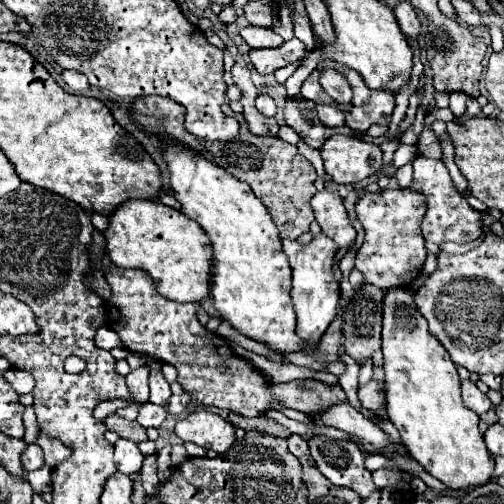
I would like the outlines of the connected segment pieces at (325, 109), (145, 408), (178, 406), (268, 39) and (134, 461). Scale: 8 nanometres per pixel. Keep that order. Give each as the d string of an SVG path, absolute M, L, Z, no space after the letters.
M318 105L316 113L326 127L340 127L344 125L344 113L334 105Z
M152 403L142 405L140 407L140 413L136 417L136 421L144 429L148 429L148 427L160 427L164 423L164 419L166 419L166 411L162 407L158 407L158 405L152 405Z
M186 392L182 395L172 395L172 397L168 399L168 403L166 403L164 409L166 409L170 415L180 415L180 413L184 413L184 409L188 407L190 399L190 394Z
M244 27L240 31L240 37L250 45L250 49L266 49L266 47L280 47L284 43L284 39L274 33L272 29L264 29L264 27Z
M118 439L114 443L114 463L120 473L126 473L126 475L138 473L142 467L142 461L144 461L144 455L140 453L134 441Z

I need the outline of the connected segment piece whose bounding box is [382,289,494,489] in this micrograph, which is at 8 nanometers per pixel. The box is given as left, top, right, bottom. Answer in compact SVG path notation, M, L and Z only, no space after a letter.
M390 289L386 293L382 353L388 399L386 413L400 431L408 455L450 489L486 485L494 475L494 457L488 453L478 431L478 415L466 409L460 397L456 365L440 341L430 335L428 323L406 289Z

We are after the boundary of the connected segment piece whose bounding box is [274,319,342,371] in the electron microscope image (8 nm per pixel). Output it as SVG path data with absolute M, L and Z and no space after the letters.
M336 319L328 331L322 335L317 347L310 353L302 350L292 353L278 353L274 352L285 358L297 366L307 367L314 371L322 371L326 363L332 363L338 359L338 347L342 343L342 319Z

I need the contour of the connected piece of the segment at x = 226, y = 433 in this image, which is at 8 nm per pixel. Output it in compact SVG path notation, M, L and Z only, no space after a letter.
M196 409L176 423L176 435L182 441L192 441L202 449L226 453L236 441L234 427L230 421L208 409Z

